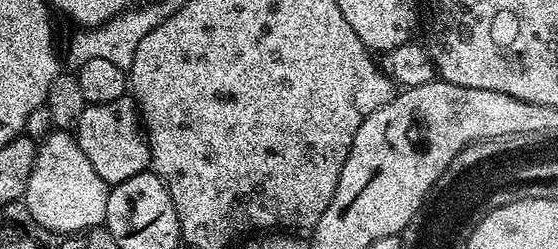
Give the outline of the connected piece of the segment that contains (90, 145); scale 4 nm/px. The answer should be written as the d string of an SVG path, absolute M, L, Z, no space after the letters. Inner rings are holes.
M126 95L111 103L86 104L79 118L75 136L83 155L91 159L91 167L112 187L146 172L150 168L149 143L136 101Z

